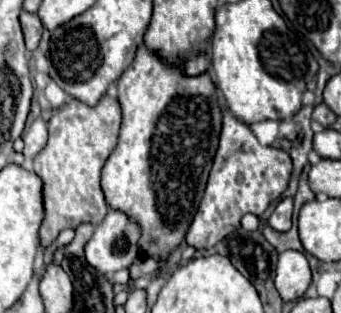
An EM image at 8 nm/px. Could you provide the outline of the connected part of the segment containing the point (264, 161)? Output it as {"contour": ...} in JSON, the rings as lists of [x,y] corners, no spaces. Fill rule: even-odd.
{"contour":[[[222,107],[222,111],[224,123],[218,153],[214,157],[204,197],[186,233],[186,243],[196,249],[210,249],[226,235],[234,233],[234,229],[240,227],[244,213],[262,215],[272,199],[278,199],[286,191],[292,173],[292,161],[286,151],[260,145],[246,123],[238,121],[226,107]]]}

